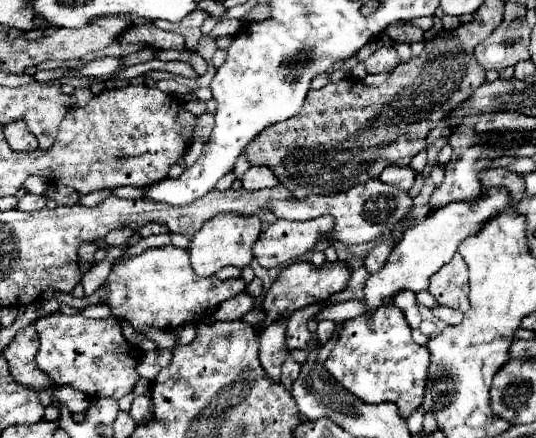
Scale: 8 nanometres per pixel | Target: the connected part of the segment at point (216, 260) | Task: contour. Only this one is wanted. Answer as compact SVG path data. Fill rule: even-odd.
M221 213L211 217L193 237L189 245L189 255L191 255L191 267L199 277L211 277L215 275L221 267L225 265L235 265L235 267L245 267L253 261L253 243L261 235L261 219L257 215L229 215Z

